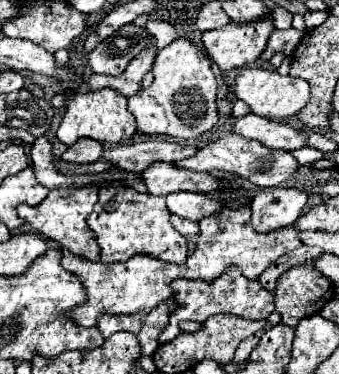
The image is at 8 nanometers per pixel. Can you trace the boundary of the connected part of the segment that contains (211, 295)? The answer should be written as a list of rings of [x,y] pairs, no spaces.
[[[229,269],[229,273],[221,275],[221,279],[217,279],[213,285],[205,285],[203,281],[197,283],[197,281],[181,279],[181,281],[173,281],[173,289],[175,289],[175,299],[181,305],[181,311],[171,313],[169,325],[161,333],[159,343],[173,341],[179,335],[179,321],[185,321],[185,319],[203,323],[205,319],[209,319],[211,315],[217,315],[217,313],[233,313],[233,315],[239,315],[245,319],[261,319],[261,317],[271,315],[275,309],[271,293],[259,281],[249,281],[235,269]]]

